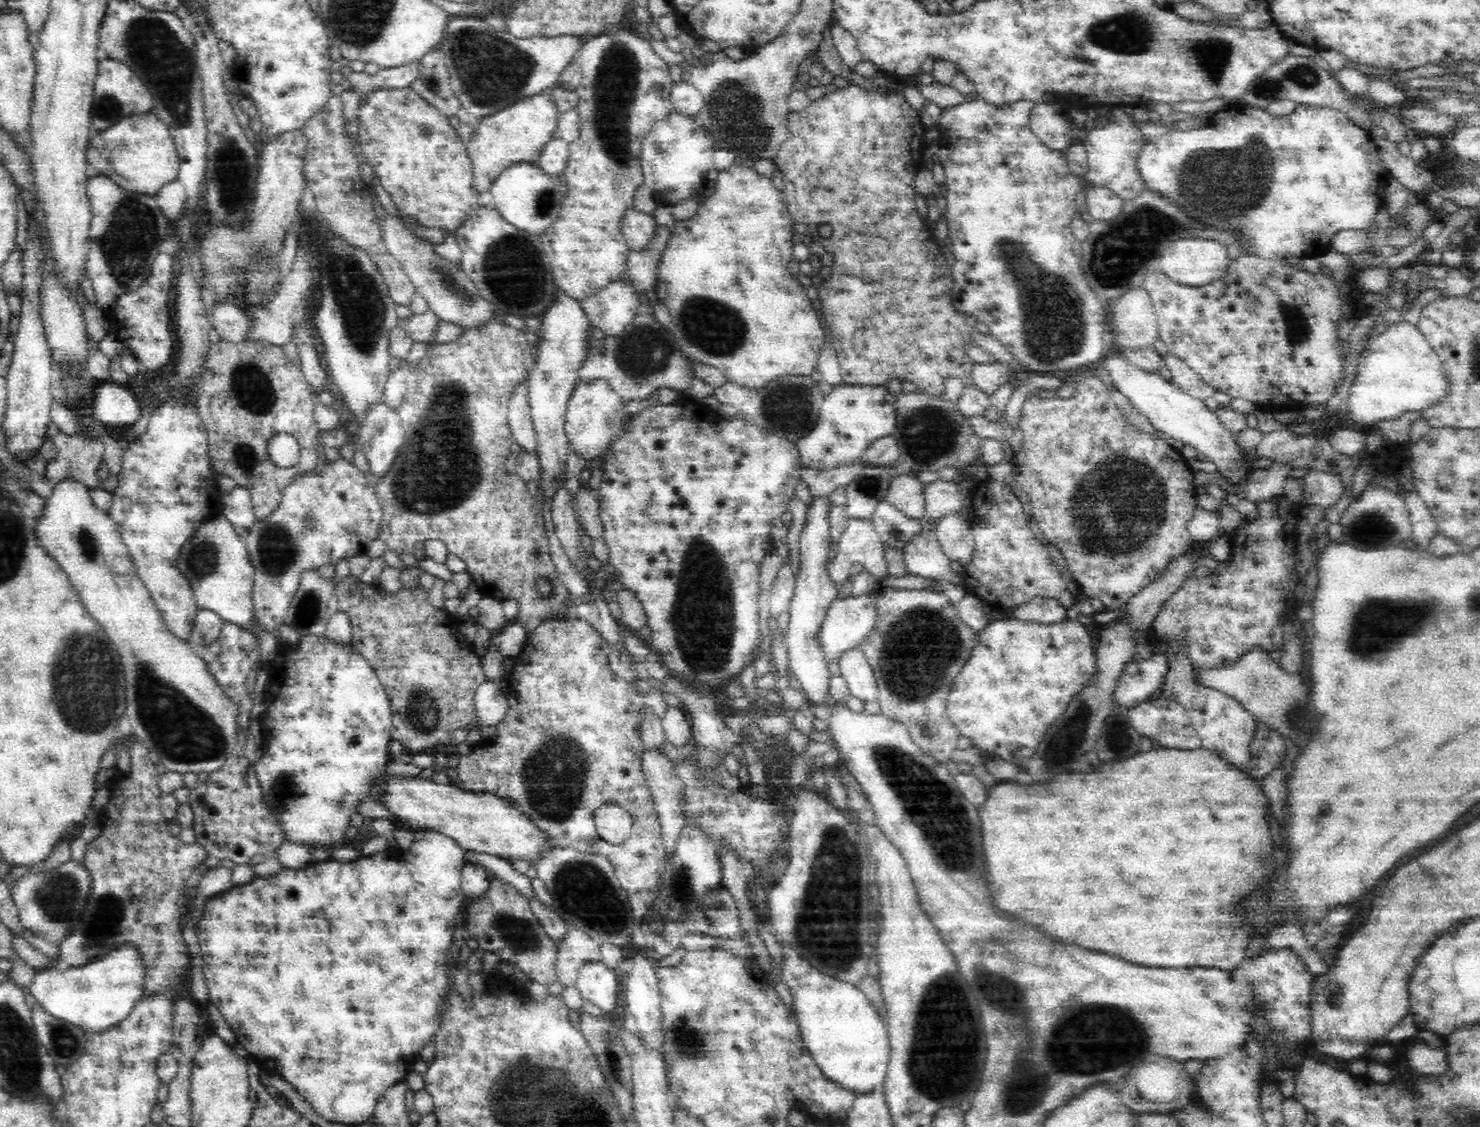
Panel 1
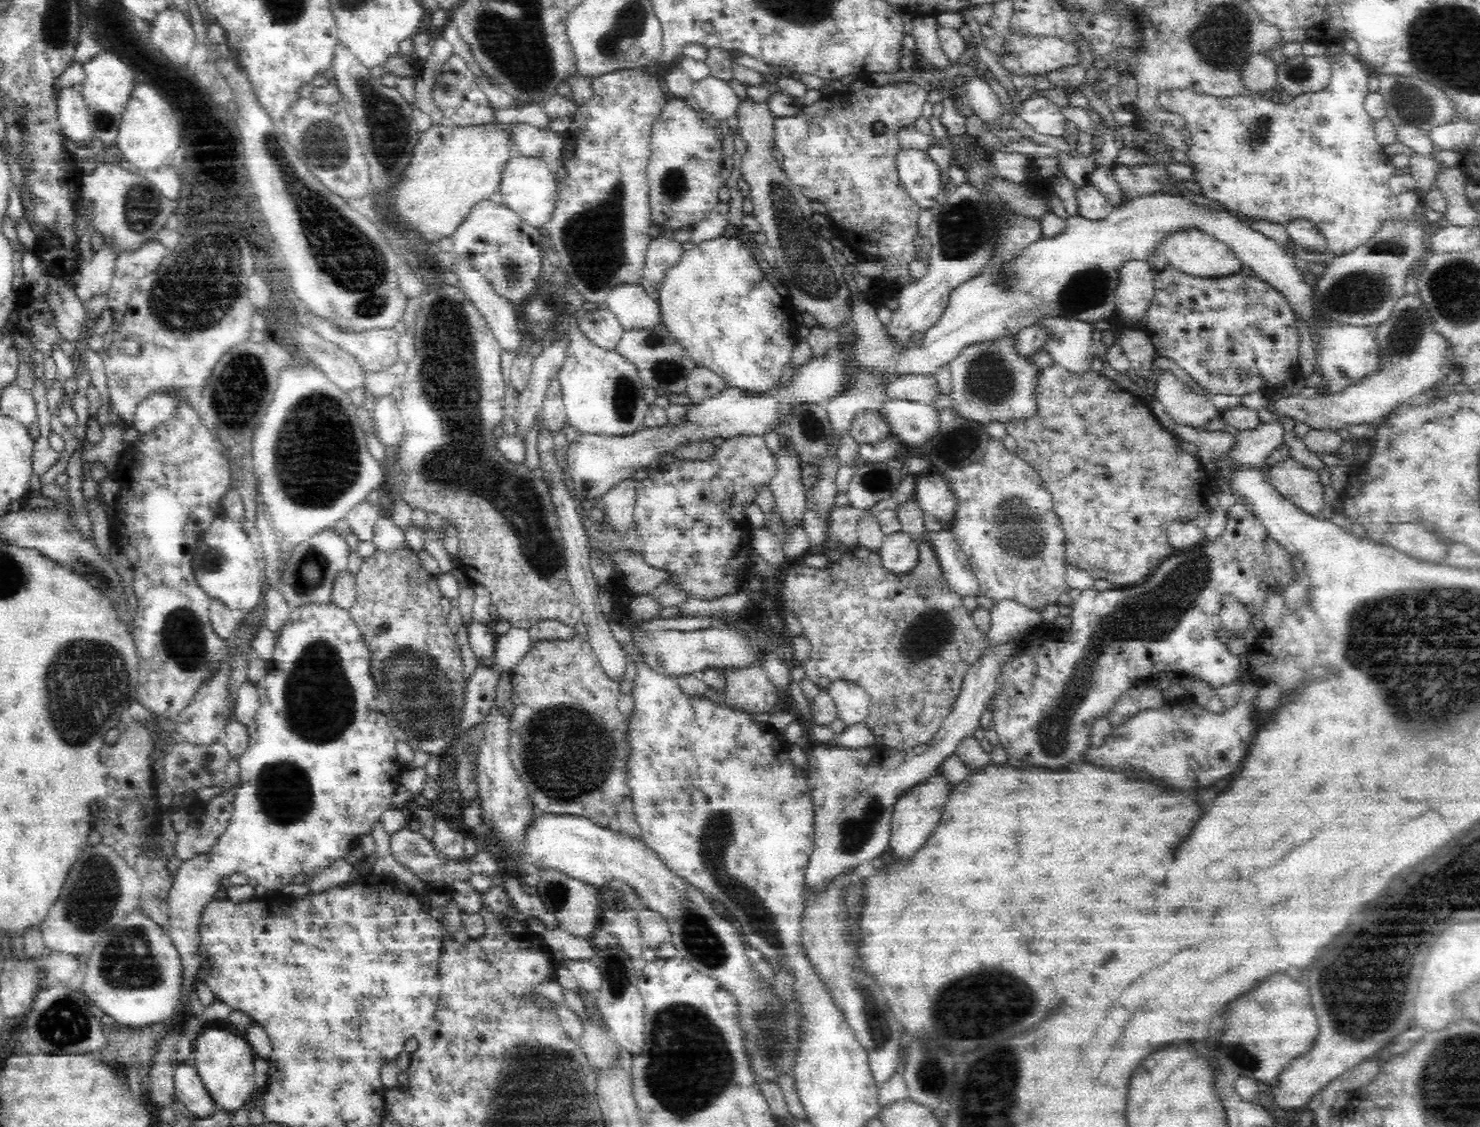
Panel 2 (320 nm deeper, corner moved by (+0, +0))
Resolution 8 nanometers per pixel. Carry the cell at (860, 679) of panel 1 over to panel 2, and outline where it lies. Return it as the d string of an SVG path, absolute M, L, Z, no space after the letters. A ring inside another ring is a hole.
M833 680L828 691L834 697L838 717L843 718L849 725L858 723L868 716L871 705L868 691L855 680Z

